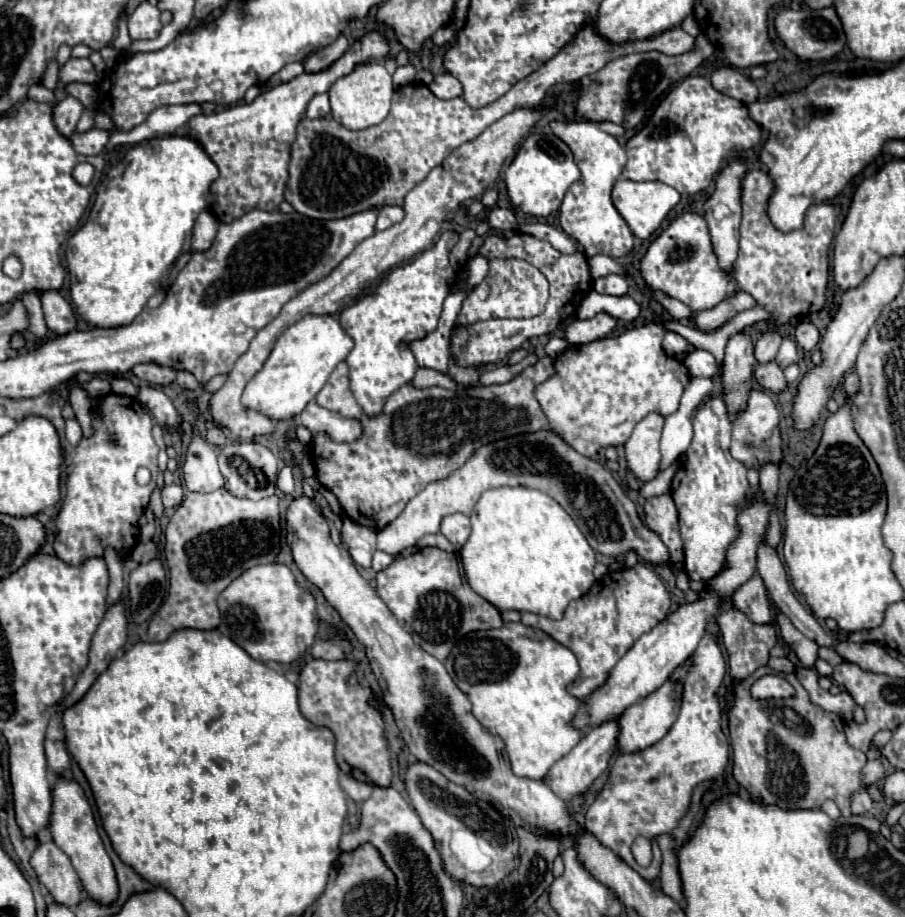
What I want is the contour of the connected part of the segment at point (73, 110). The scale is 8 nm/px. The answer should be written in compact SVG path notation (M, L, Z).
M66 96L64 100L60 100L54 106L54 114L52 114L58 132L68 138L76 130L76 124L78 124L82 112L84 112L84 106L82 106L82 102L78 98Z

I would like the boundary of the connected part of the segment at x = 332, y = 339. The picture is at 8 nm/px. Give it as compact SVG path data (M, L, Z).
M304 316L304 320L292 324L280 340L276 340L276 346L272 348L262 370L248 382L242 394L242 404L264 412L274 420L290 420L316 398L330 372L346 360L350 350L352 338L342 330L336 316Z

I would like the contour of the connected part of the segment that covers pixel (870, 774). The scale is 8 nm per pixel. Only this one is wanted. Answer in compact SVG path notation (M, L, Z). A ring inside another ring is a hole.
M878 758L878 760L868 760L866 762L866 766L862 768L862 778L864 778L864 782L870 786L870 784L874 784L874 782L878 782L878 780L882 780L886 774L884 774L884 766L882 766L882 760Z

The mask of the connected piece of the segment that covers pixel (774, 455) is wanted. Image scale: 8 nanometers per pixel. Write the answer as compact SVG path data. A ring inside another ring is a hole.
M750 390L746 408L732 416L730 454L746 468L754 468L754 470L760 470L764 464L780 466L784 462L784 450L782 450L782 434L778 424L780 424L780 412L772 402L772 398L762 390Z

